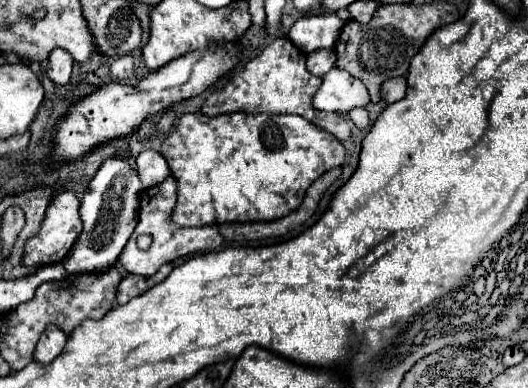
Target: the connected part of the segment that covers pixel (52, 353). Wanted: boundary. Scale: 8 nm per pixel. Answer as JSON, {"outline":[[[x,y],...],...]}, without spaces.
{"outline":[[[47,326],[41,340],[37,342],[33,360],[41,366],[47,366],[63,352],[65,344],[67,344],[67,334],[63,334],[57,326]]]}

